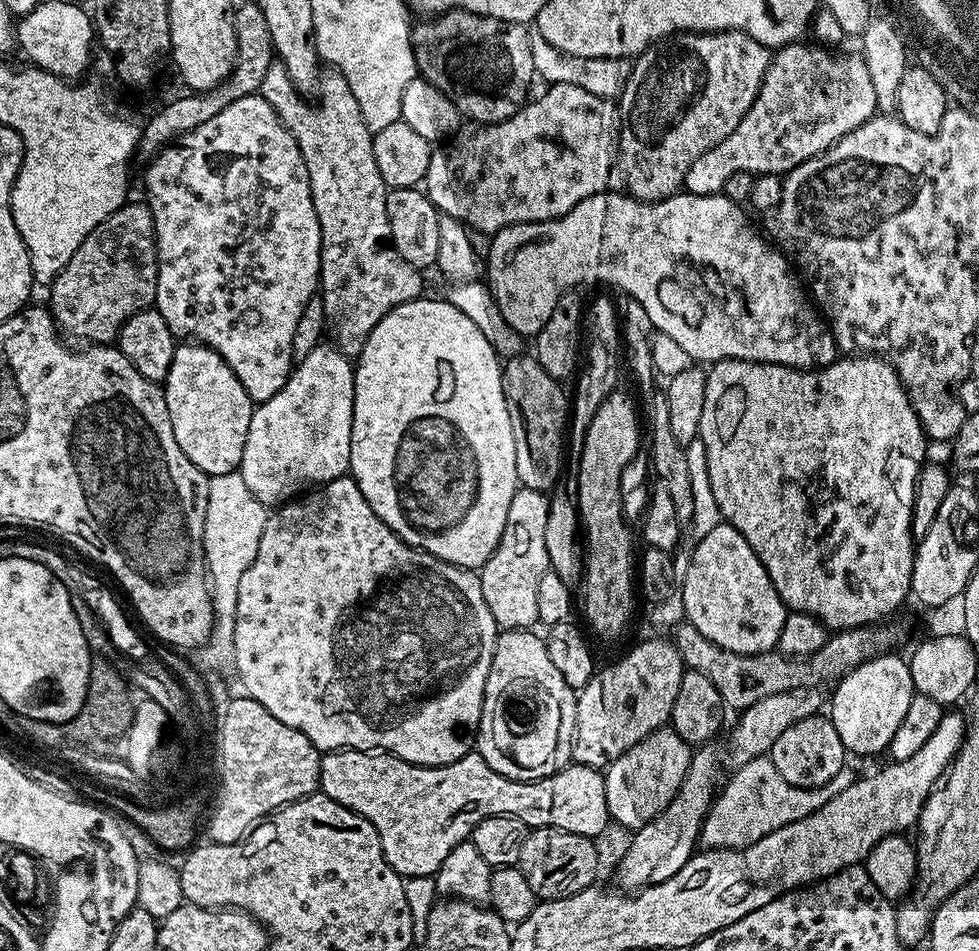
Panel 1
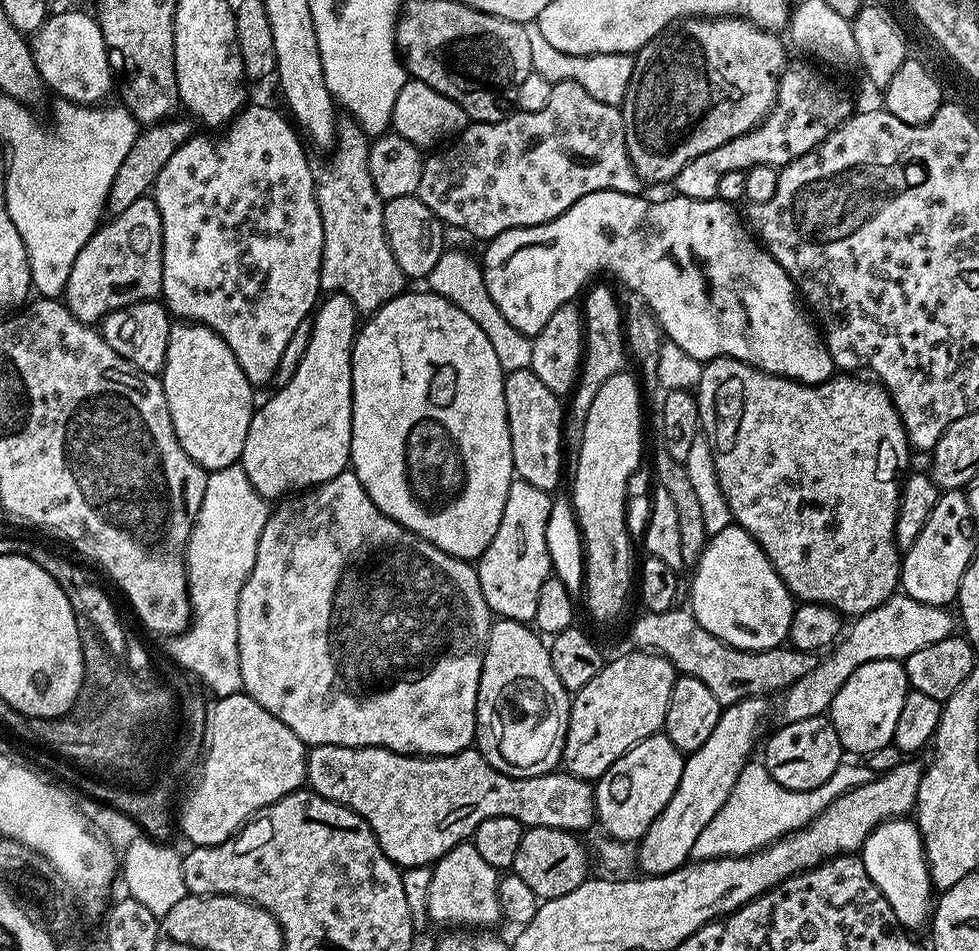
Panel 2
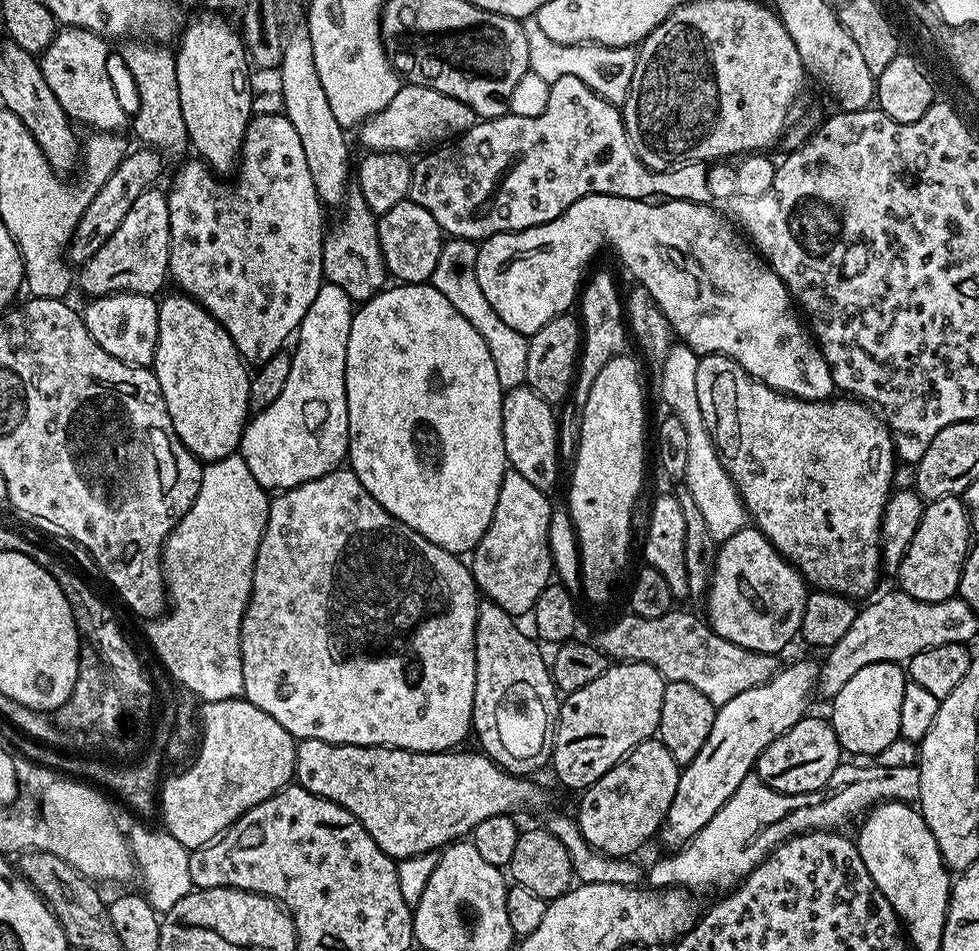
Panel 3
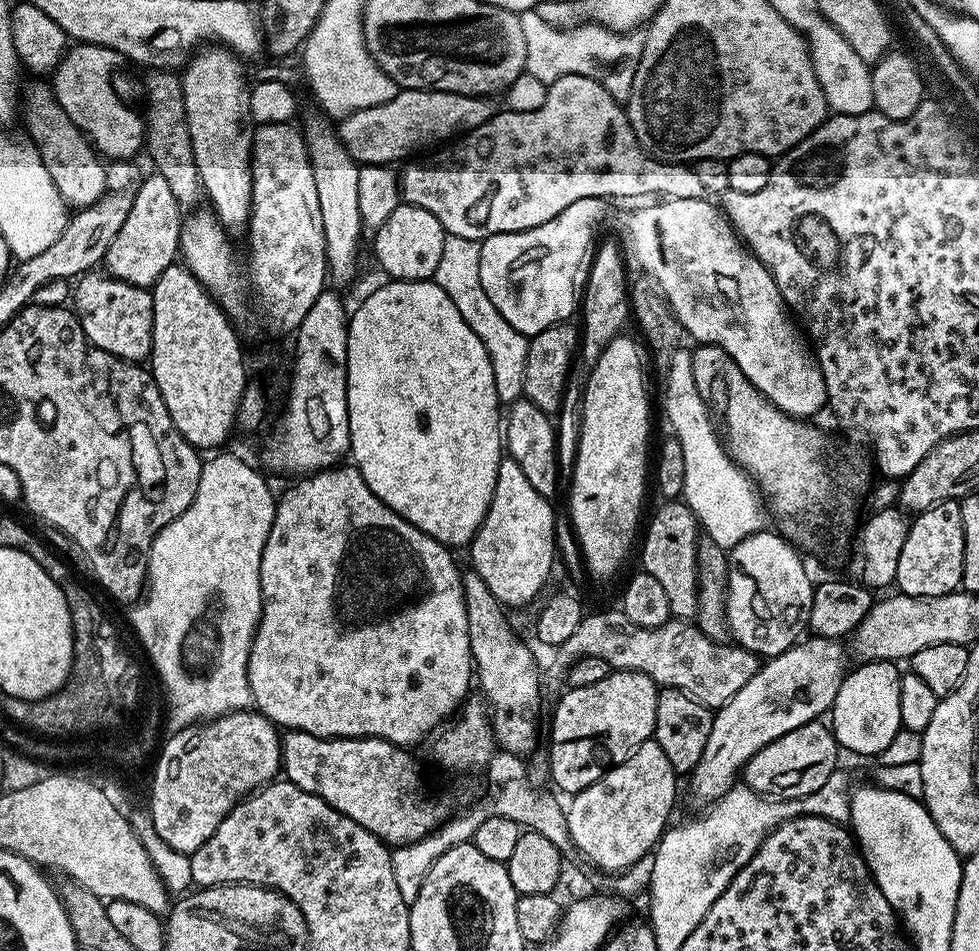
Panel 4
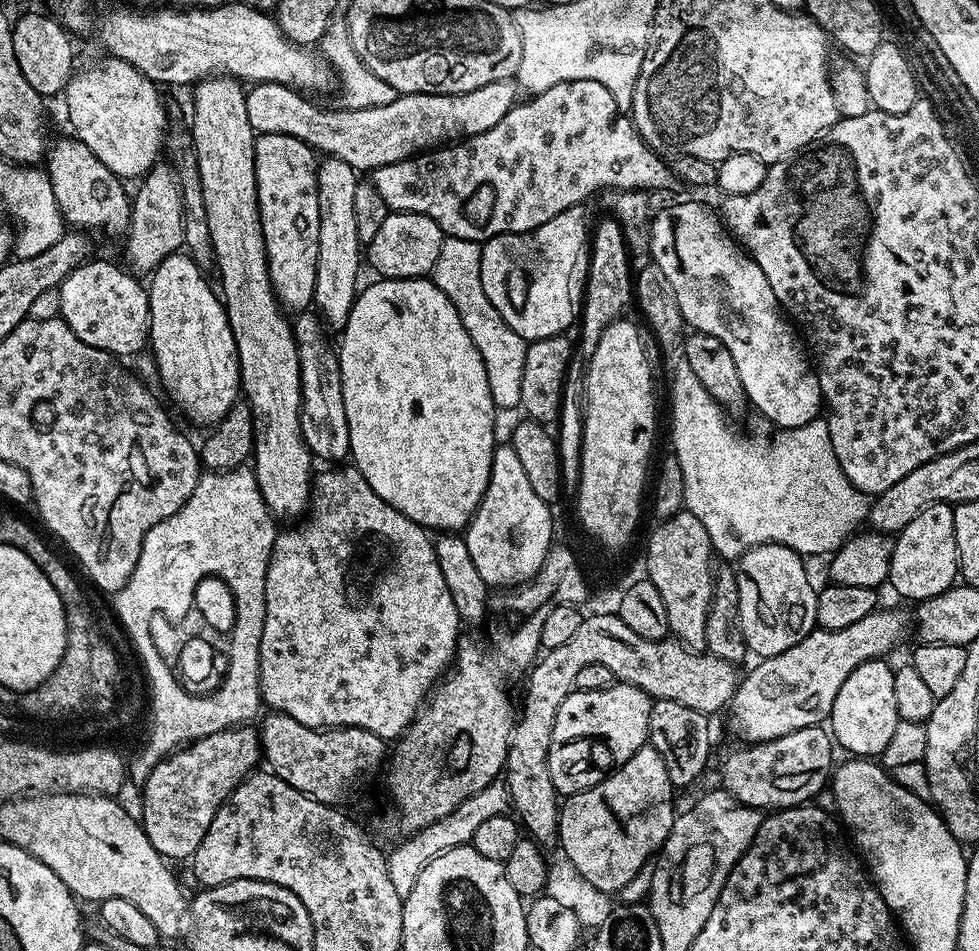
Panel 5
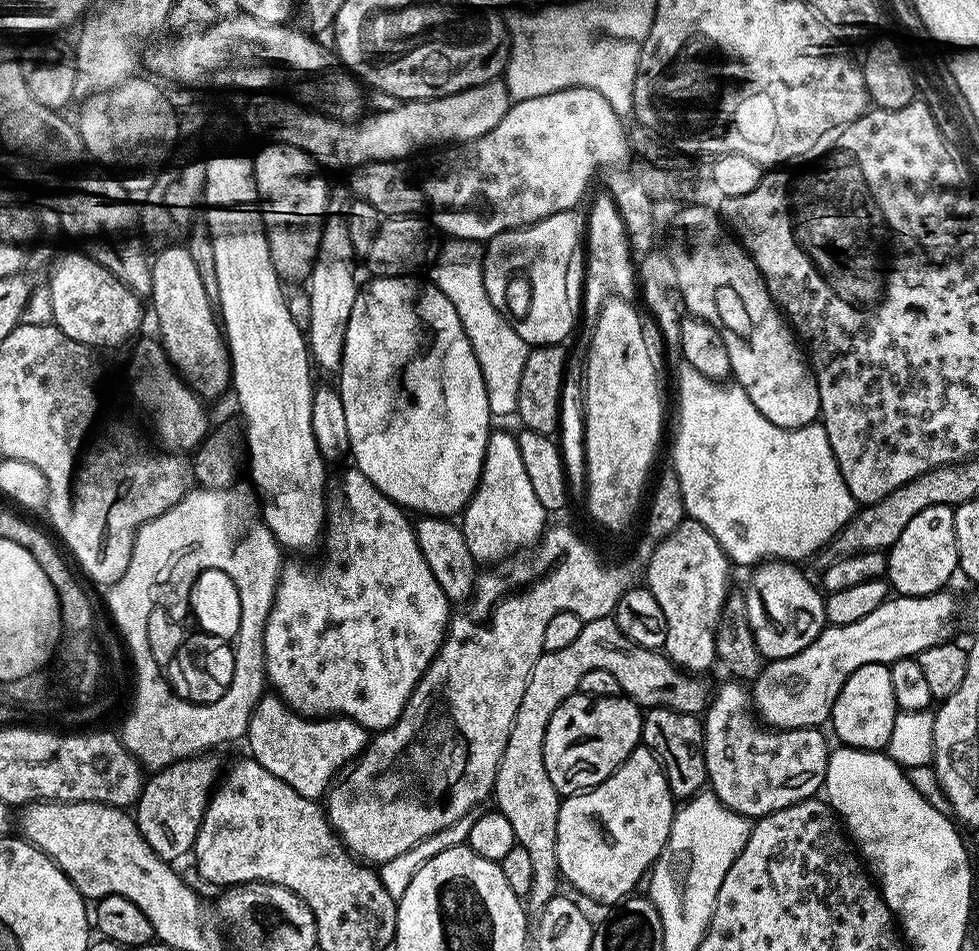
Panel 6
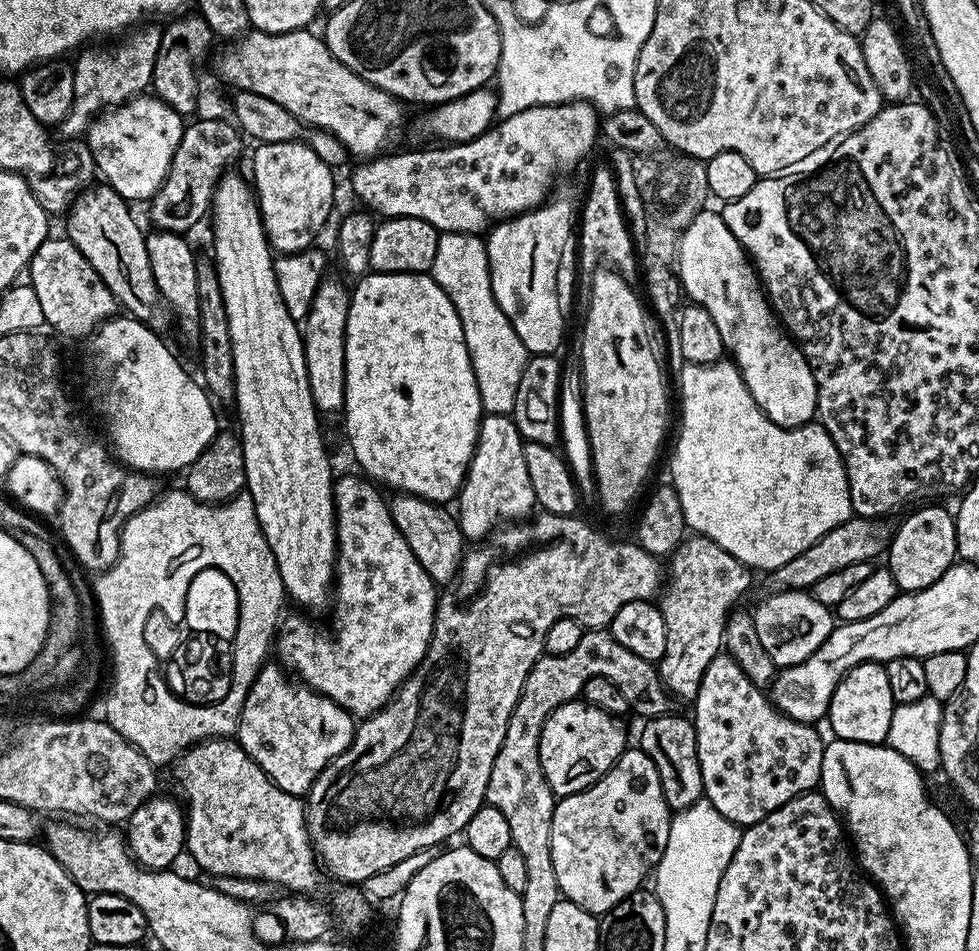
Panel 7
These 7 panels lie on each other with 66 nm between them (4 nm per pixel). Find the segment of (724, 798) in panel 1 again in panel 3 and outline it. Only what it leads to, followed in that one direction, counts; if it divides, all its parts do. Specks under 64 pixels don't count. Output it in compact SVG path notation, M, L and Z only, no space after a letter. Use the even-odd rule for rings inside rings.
M841 762L823 788L806 794L779 792L766 786L759 776L750 774L724 803L722 810L718 810L718 814L714 814L714 818L710 818L710 822L706 822L706 826L702 826L692 840L668 854L665 860L658 861L652 869L647 869L647 883L656 890L673 886L685 890L727 889L753 872L772 849L791 836L813 830L839 829L840 823L850 819L855 812L881 802L915 805L919 801L920 770L916 764L878 766L875 762L852 763L856 764Z

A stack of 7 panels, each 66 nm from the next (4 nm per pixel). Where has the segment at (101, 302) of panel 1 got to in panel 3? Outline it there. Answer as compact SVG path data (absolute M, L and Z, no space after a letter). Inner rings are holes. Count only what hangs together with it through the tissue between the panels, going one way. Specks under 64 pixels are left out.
M159 187L147 188L130 206L122 226L106 238L106 246L96 254L78 272L78 288L88 298L113 296L115 292L133 292L143 296L159 293L164 280L169 279L168 259L170 258L170 210L168 198Z

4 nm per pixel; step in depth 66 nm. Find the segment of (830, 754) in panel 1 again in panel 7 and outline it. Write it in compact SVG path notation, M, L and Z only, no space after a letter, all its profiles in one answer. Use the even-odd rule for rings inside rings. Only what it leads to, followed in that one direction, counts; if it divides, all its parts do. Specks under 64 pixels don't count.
M721 654L714 658L714 662L710 662L710 666L706 666L706 674L702 674L702 682L698 686L694 707L696 707L694 723L696 725L696 737L698 738L698 766L702 766L704 796L712 803L714 810L718 810L718 814L722 814L732 824L737 826L756 824L762 818L769 816L774 810L781 808L786 802L790 802L804 792L813 791L819 785L825 741L820 740L819 734L815 732L817 729L813 725L798 722L787 716L785 712L780 711L766 695L765 689L754 686L754 682L750 682L750 678L746 678L746 674L742 672L742 666L738 664L734 657Z

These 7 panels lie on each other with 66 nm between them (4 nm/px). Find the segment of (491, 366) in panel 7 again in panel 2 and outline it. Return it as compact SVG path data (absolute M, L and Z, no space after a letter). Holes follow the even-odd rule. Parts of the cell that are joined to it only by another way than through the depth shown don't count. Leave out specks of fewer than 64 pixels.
M444 251L438 258L438 262L434 262L434 270L430 270L426 284L434 294L446 298L454 306L458 306L458 310L462 310L462 314L470 314L470 318L474 318L474 322L478 322L482 334L486 334L486 338L490 338L490 346L494 346L498 366L502 366L502 370L506 374L514 370L531 368L530 353L534 351L532 337L522 330L510 326L510 322L506 322L506 318L502 318L502 310L498 310L494 298L490 298L490 290L484 281L484 270L477 257L475 260L468 252Z

